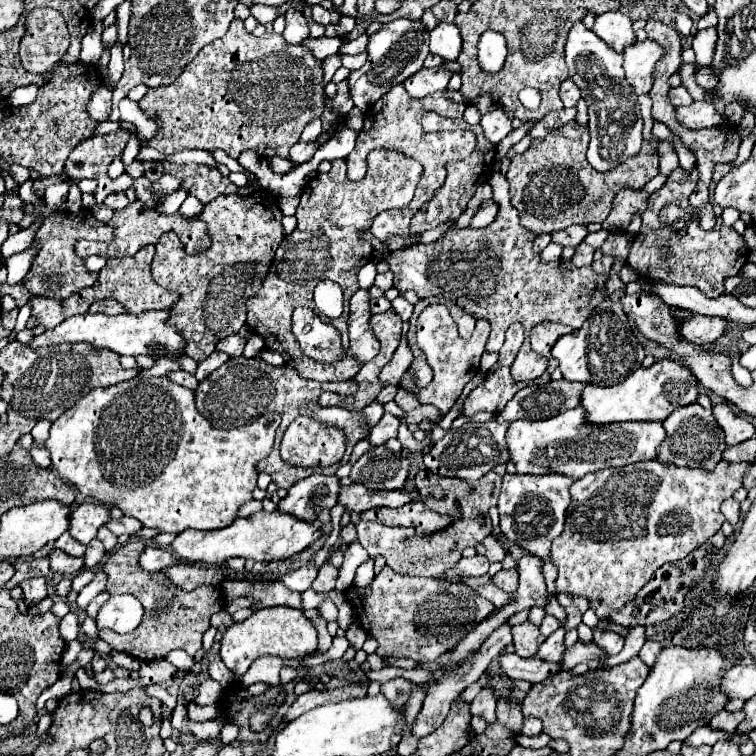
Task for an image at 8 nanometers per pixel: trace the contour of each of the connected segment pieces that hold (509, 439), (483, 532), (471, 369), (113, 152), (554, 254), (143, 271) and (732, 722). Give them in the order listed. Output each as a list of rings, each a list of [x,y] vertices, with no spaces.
[[[576,407],[548,421],[512,421],[506,433],[506,443],[510,461],[516,465],[516,473],[564,473],[578,479],[606,467],[624,467],[630,463],[656,459],[664,437],[666,433],[662,421],[632,421],[594,427],[586,423],[584,409]]]
[[[424,469],[416,473],[414,483],[416,483],[420,501],[436,513],[448,513],[452,517],[452,525],[448,525],[444,533],[418,535],[410,527],[382,527],[380,523],[360,521],[356,525],[358,541],[368,551],[370,557],[382,555],[386,559],[386,565],[400,575],[442,579],[444,573],[452,569],[452,565],[458,565],[462,557],[462,549],[484,541],[492,533],[492,521],[490,521],[488,509],[494,507],[498,501],[502,477],[490,471],[478,481],[464,481],[458,477],[436,477],[432,471]]]
[[[435,304],[426,307],[418,317],[416,341],[418,341],[418,347],[422,349],[422,353],[426,355],[428,365],[434,369],[434,379],[430,381],[428,387],[417,392],[414,377],[407,371],[400,380],[400,387],[416,395],[420,399],[420,403],[436,405],[442,411],[442,415],[448,413],[448,409],[454,405],[454,401],[458,399],[458,395],[462,393],[466,383],[476,375],[478,365],[480,365],[480,355],[486,349],[488,333],[490,333],[490,323],[480,319],[480,321],[476,321],[476,329],[474,329],[472,337],[462,341],[457,332],[457,325],[445,305]]]
[[[118,129],[118,131],[114,131],[114,133],[96,135],[96,137],[90,137],[90,139],[80,141],[80,143],[72,149],[70,157],[66,159],[66,175],[75,182],[79,182],[84,178],[96,179],[96,181],[98,181],[98,189],[96,189],[94,195],[96,195],[96,201],[102,203],[102,201],[106,199],[106,193],[116,191],[116,185],[114,185],[114,182],[124,182],[125,186],[123,187],[126,187],[126,182],[131,182],[131,177],[125,172],[117,179],[110,181],[108,171],[106,171],[108,165],[114,161],[114,157],[122,155],[122,151],[124,151],[124,147],[126,147],[126,143],[128,143],[128,139],[130,139],[130,133]]]
[[[550,243],[540,252],[541,261],[548,263],[550,261],[557,261],[561,258],[563,247],[556,244]]]
[[[150,244],[140,249],[132,257],[124,257],[124,259],[108,259],[108,263],[104,265],[104,269],[100,271],[100,277],[96,281],[96,285],[86,287],[78,293],[74,293],[72,297],[68,297],[62,307],[64,307],[64,315],[72,317],[72,315],[80,315],[86,313],[88,307],[98,301],[98,299],[116,299],[120,305],[124,305],[124,309],[128,313],[144,313],[148,309],[166,309],[170,307],[174,301],[178,301],[178,295],[160,287],[151,277],[151,262],[155,255],[155,245]]]
[[[720,711],[720,713],[708,723],[708,727],[710,727],[710,729],[716,729],[716,731],[732,733],[732,731],[736,731],[736,725],[738,725],[742,719],[744,719],[744,713],[742,713],[742,711],[734,711],[734,713]]]

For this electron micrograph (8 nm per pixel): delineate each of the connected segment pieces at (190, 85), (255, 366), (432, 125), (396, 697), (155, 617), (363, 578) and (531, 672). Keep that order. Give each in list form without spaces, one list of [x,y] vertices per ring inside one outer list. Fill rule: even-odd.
[[[234,19],[232,25],[228,27],[228,33],[216,41],[212,41],[212,45],[206,45],[198,55],[196,55],[196,61],[192,61],[192,65],[188,65],[188,69],[184,69],[184,73],[172,83],[172,85],[166,85],[166,87],[156,87],[156,89],[148,89],[148,93],[138,101],[140,109],[152,119],[156,121],[158,125],[158,131],[152,139],[140,139],[138,137],[138,143],[142,147],[152,147],[164,155],[174,155],[174,153],[180,153],[184,149],[206,149],[206,151],[216,151],[216,149],[222,149],[226,155],[230,155],[232,159],[238,159],[240,153],[244,151],[254,151],[256,155],[260,157],[272,157],[272,155],[278,155],[278,157],[288,157],[288,149],[298,143],[300,139],[300,133],[302,129],[312,121],[312,119],[318,119],[324,111],[324,87],[322,87],[322,63],[318,59],[314,59],[314,55],[304,47],[304,45],[288,45],[284,41],[282,35],[278,33],[264,33],[262,37],[254,37],[252,33],[248,33],[244,29],[244,21],[242,19]]]
[[[238,357],[238,359],[230,359],[226,361],[222,367],[218,367],[214,373],[210,373],[204,381],[198,383],[196,389],[196,409],[208,419],[212,421],[212,425],[216,429],[232,429],[232,427],[240,427],[244,423],[254,421],[256,417],[268,413],[268,411],[278,411],[282,415],[282,421],[276,431],[274,451],[272,455],[260,463],[260,471],[268,473],[272,477],[272,481],[282,487],[282,489],[290,489],[296,481],[304,479],[310,475],[310,471],[304,469],[296,469],[292,465],[284,465],[280,459],[280,442],[286,431],[286,427],[298,417],[298,415],[306,415],[312,417],[319,422],[336,426],[342,429],[346,435],[346,450],[339,462],[339,466],[345,465],[350,460],[352,447],[356,445],[356,441],[364,439],[366,427],[364,423],[360,423],[362,411],[349,411],[339,407],[322,408],[318,404],[318,397],[322,391],[336,391],[340,395],[350,395],[356,393],[356,381],[348,379],[348,381],[338,381],[338,383],[320,383],[320,381],[308,381],[298,377],[296,369],[292,369],[290,365],[282,365],[282,367],[272,367],[254,357],[254,359],[246,359],[246,357]]]
[[[427,112],[422,118],[422,128],[425,132],[431,130],[465,130],[469,129],[467,123],[462,119],[449,119],[440,117],[435,112]]]
[[[398,677],[398,679],[392,679],[392,681],[384,683],[384,685],[380,687],[380,693],[382,693],[388,701],[392,701],[392,705],[406,705],[408,699],[410,699],[410,695],[412,695],[412,691],[414,691],[416,687],[428,689],[428,683],[426,683],[426,685],[416,685],[414,681],[408,681],[408,679],[404,679],[404,677]]]
[[[128,541],[120,549],[112,551],[102,565],[102,571],[108,573],[110,595],[132,593],[144,605],[144,619],[132,633],[120,635],[112,629],[102,629],[100,637],[116,651],[126,651],[140,661],[152,661],[166,657],[172,649],[184,649],[190,657],[202,647],[202,635],[210,627],[210,615],[224,607],[224,597],[220,587],[196,587],[194,591],[184,591],[170,583],[162,573],[146,573],[138,567],[138,555],[144,549],[142,541]]]
[[[369,559],[358,567],[353,585],[356,585],[356,587],[366,587],[371,583],[374,577],[374,561]]]
[[[500,653],[498,655],[500,669],[510,679],[524,679],[530,683],[540,683],[556,673],[556,663],[544,663],[538,659],[522,659],[516,653]]]

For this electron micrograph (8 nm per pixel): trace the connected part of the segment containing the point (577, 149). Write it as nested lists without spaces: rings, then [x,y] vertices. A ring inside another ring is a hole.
[[[576,121],[566,123],[558,131],[552,131],[546,135],[546,139],[532,139],[532,145],[522,155],[512,157],[510,169],[506,173],[506,179],[510,181],[510,195],[512,195],[512,207],[520,213],[520,225],[524,229],[530,229],[532,233],[552,233],[558,229],[566,229],[574,223],[588,225],[588,223],[602,223],[610,213],[610,203],[614,195],[620,189],[642,189],[654,175],[658,175],[658,153],[652,151],[652,147],[644,141],[640,155],[628,159],[616,169],[610,171],[596,171],[586,161],[586,149],[588,149],[588,129],[580,127]]]

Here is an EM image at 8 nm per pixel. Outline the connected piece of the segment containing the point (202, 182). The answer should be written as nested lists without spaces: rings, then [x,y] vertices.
[[[162,161],[164,173],[170,173],[182,181],[180,189],[184,189],[188,195],[198,197],[202,203],[210,203],[216,199],[216,195],[228,195],[236,193],[236,185],[224,177],[216,167],[204,167],[204,165],[176,165],[170,161]]]

